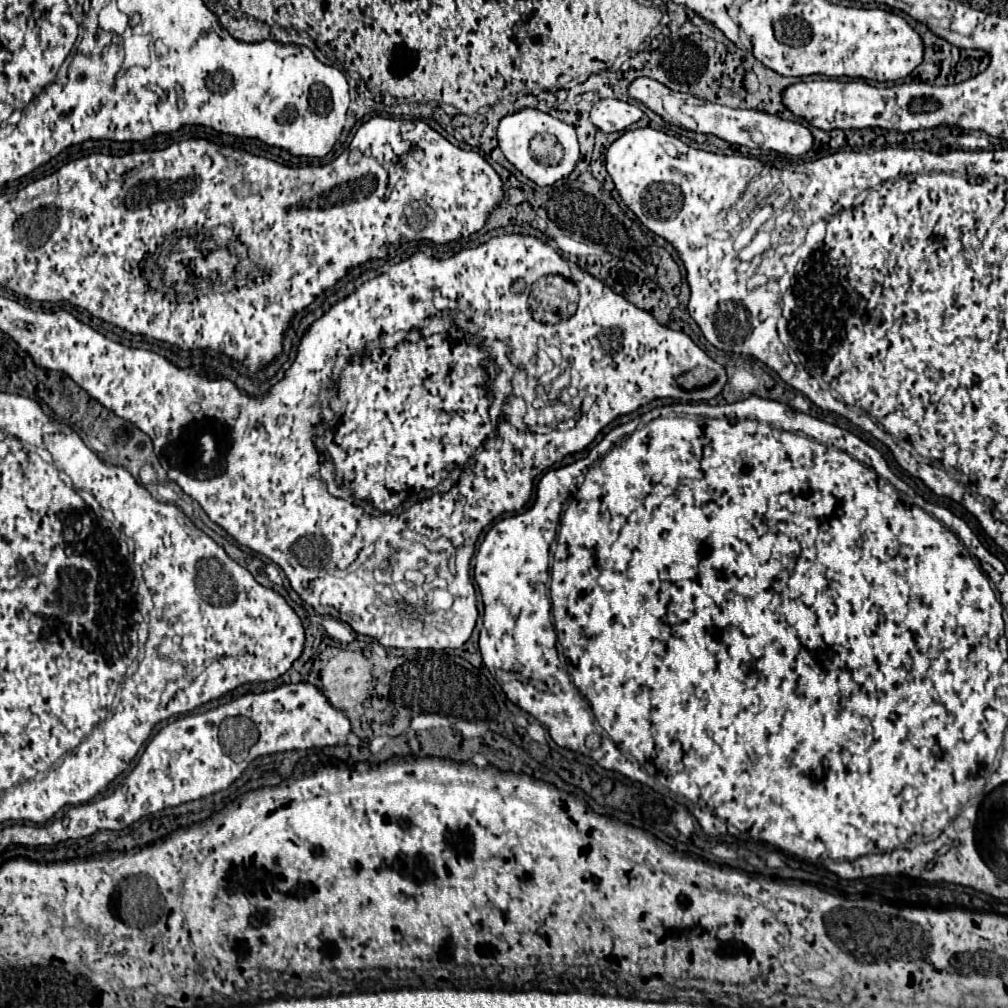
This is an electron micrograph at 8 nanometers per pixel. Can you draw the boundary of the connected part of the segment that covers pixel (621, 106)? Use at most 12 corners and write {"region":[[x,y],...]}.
{"region":[[605,98],[591,110],[603,132],[623,132],[643,116],[637,104]]}

